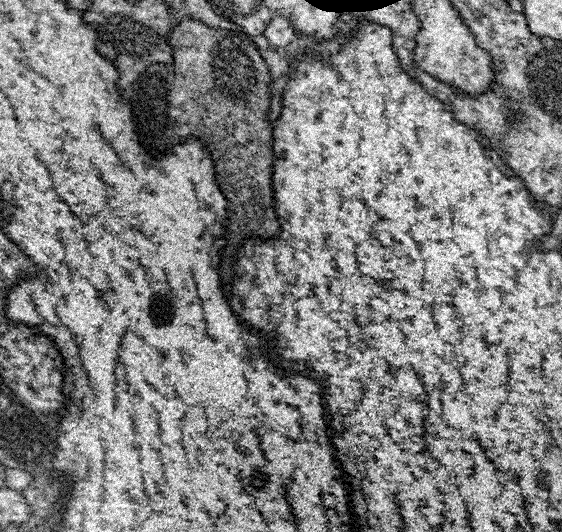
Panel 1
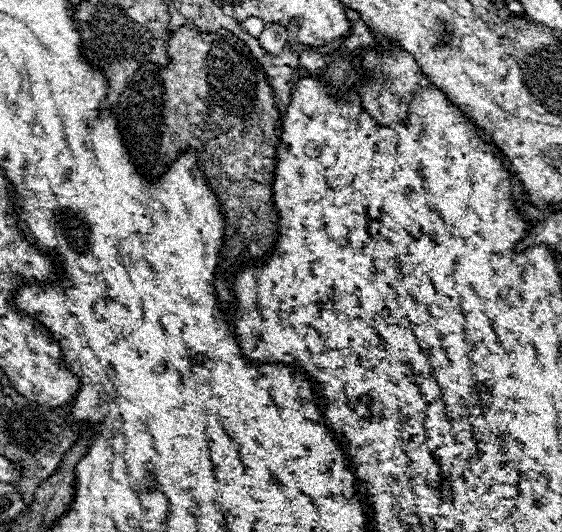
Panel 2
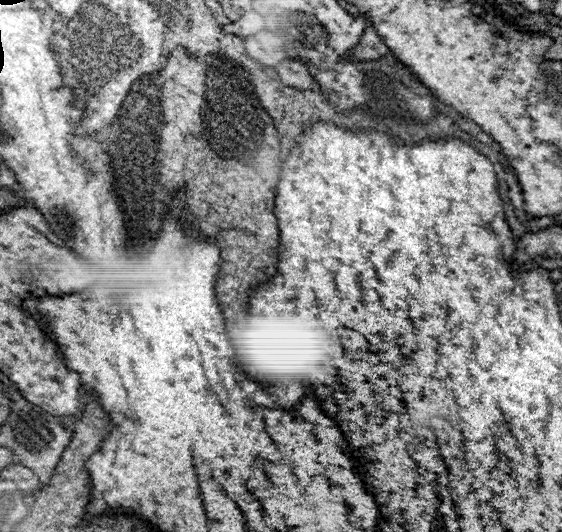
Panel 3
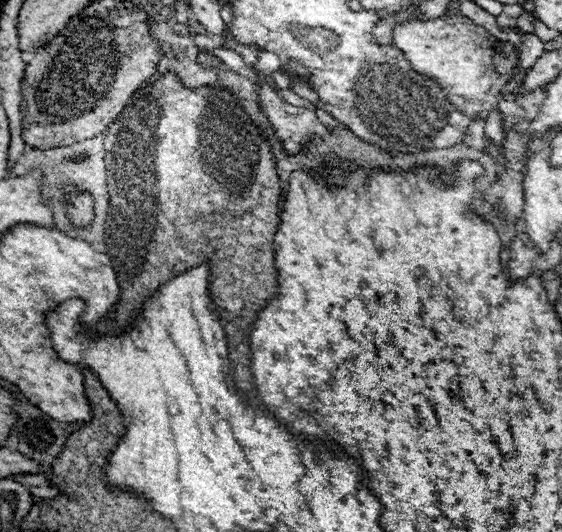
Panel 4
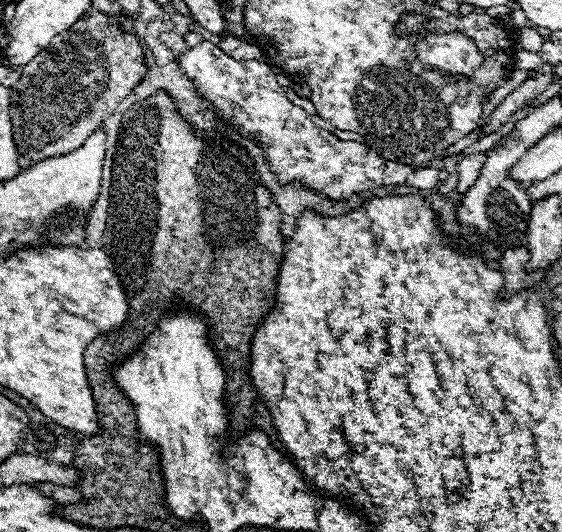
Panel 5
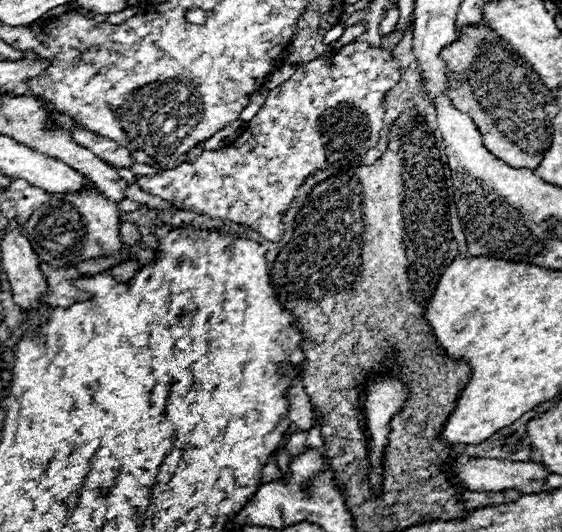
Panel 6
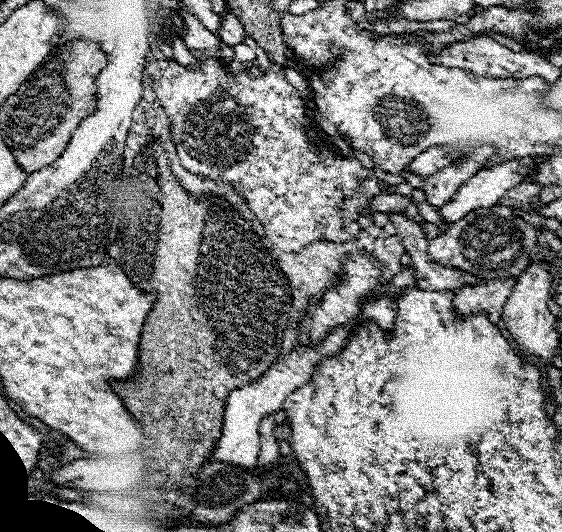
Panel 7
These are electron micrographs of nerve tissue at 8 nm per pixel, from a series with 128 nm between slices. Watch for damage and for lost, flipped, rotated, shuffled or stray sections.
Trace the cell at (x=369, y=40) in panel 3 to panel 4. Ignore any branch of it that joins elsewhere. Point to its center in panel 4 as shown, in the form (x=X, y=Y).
(x=383, y=33)

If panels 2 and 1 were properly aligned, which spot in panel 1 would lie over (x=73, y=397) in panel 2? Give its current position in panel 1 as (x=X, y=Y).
(x=79, y=410)

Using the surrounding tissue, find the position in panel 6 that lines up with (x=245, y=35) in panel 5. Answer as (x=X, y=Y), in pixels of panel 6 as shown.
(x=316, y=35)

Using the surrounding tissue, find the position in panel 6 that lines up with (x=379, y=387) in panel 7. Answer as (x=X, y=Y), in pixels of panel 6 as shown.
(x=182, y=387)

